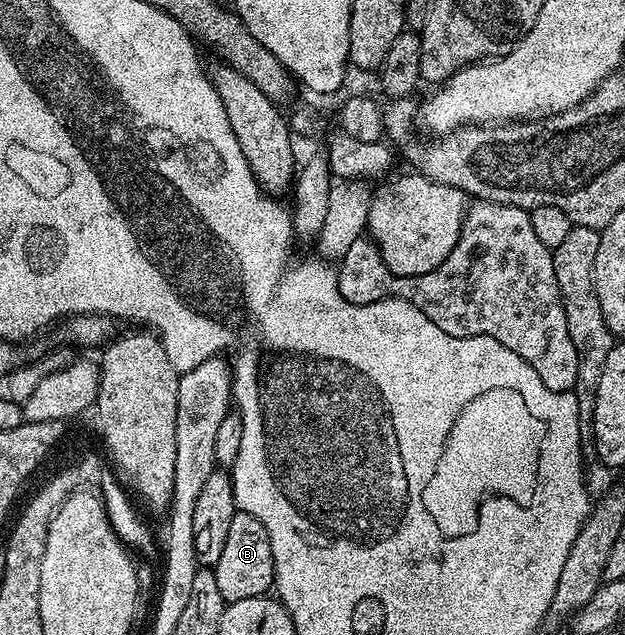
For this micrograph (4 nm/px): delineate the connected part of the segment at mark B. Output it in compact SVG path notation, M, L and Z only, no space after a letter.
M237 511L235 517L231 517L231 526L227 533L227 541L223 545L223 553L211 569L215 573L219 593L223 593L226 604L247 601L247 597L268 596L274 586L273 554L271 537L267 529L263 529L263 521L259 521L259 517L251 517L251 513L246 511Z

